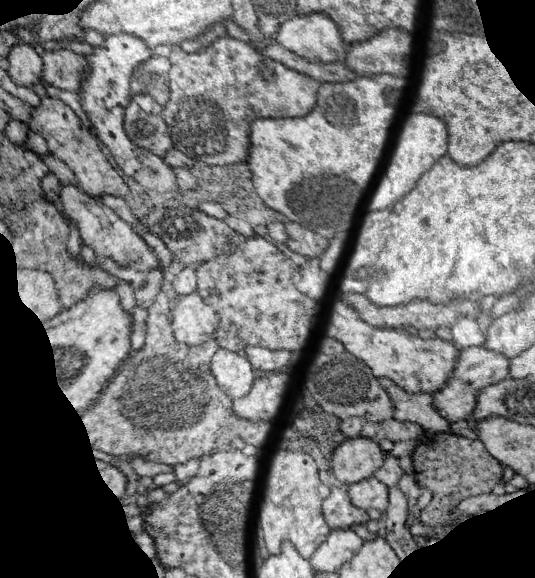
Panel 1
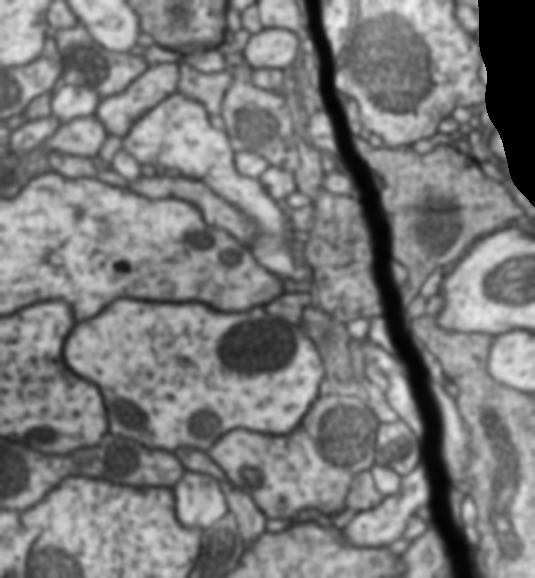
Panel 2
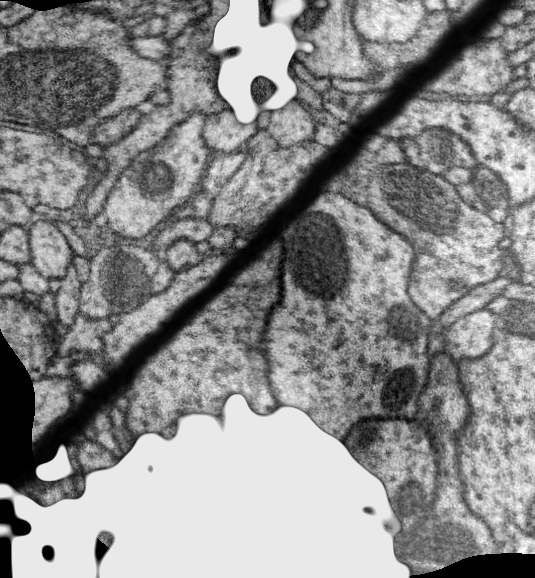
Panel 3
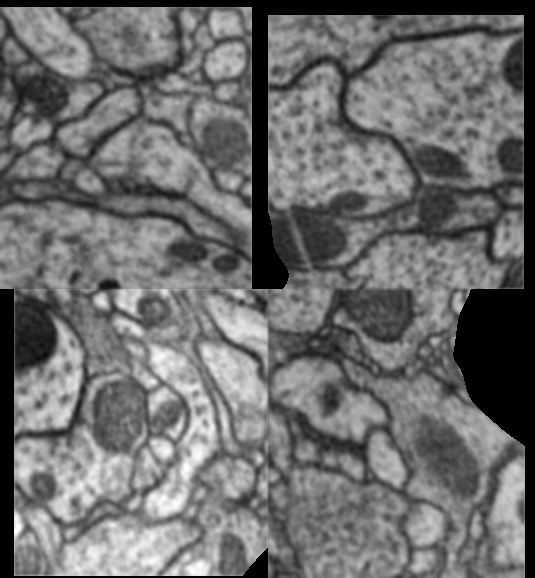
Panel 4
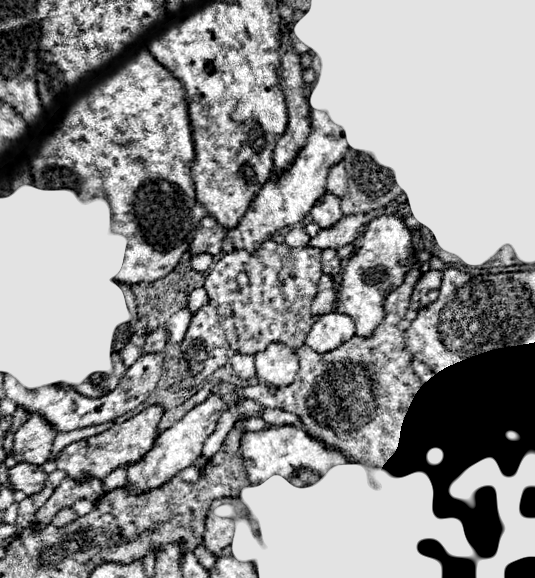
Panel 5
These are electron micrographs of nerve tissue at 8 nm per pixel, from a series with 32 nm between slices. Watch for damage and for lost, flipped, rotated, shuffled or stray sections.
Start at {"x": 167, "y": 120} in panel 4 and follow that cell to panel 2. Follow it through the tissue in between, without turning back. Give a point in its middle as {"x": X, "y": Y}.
{"x": 209, "y": 88}

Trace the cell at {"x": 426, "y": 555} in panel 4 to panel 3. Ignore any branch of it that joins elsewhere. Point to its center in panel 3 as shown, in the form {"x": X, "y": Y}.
{"x": 325, "y": 134}

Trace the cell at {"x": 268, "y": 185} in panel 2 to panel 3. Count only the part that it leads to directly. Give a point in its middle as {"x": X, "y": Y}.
{"x": 183, "y": 252}

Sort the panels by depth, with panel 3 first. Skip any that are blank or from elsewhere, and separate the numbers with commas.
3, 1, 5, 4, 2

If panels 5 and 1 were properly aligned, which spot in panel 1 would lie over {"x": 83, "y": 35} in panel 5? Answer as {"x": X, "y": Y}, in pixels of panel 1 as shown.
{"x": 474, "y": 74}

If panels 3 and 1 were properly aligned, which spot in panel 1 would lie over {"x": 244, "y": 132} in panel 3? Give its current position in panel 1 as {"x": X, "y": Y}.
{"x": 230, "y": 359}

